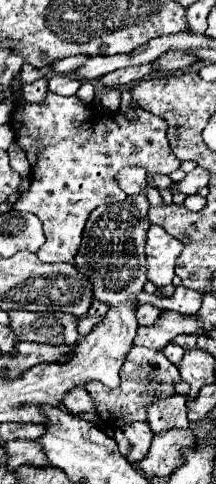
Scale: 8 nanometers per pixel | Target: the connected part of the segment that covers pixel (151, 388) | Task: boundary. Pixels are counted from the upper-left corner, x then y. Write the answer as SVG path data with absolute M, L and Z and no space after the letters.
M133 347L121 369L121 385L117 389L109 389L97 381L91 381L91 385L85 385L85 389L93 397L101 421L107 427L119 427L131 421L147 421L147 407L159 399L171 397L179 381L181 381L179 369L161 351L153 351L147 347Z

